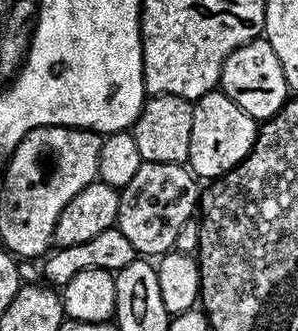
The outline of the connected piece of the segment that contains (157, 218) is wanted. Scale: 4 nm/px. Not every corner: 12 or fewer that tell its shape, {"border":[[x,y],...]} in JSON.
{"border":[[140,162],[117,220],[140,256],[174,248],[200,206],[182,163]]}

